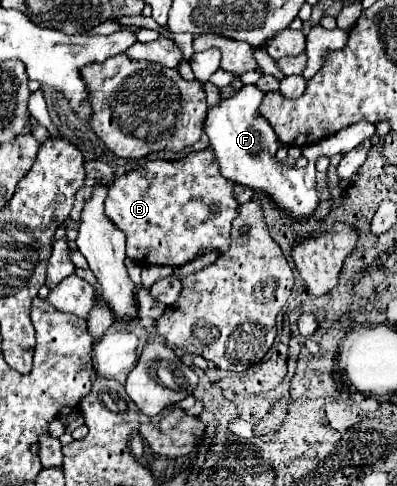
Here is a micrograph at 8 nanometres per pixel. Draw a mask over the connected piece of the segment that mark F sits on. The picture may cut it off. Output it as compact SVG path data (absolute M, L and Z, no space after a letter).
M256 84L242 86L242 90L238 90L234 96L222 98L216 106L208 108L208 114L204 120L204 132L210 138L210 148L220 164L222 176L226 176L232 182L244 184L248 188L268 192L272 196L272 200L280 208L284 208L290 216L306 218L314 212L314 208L318 204L314 160L318 156L333 156L341 152L344 155L350 150L354 150L358 146L358 134L360 134L360 142L364 142L376 132L376 126L370 126L368 122L358 122L358 124L348 126L346 130L340 130L332 137L320 140L318 144L303 146L302 148L306 149L302 149L302 155L307 158L308 165L306 168L298 170L298 168L286 166L274 158L281 143L278 141L278 136L274 134L272 126L258 112L262 98L264 98L264 92Z

